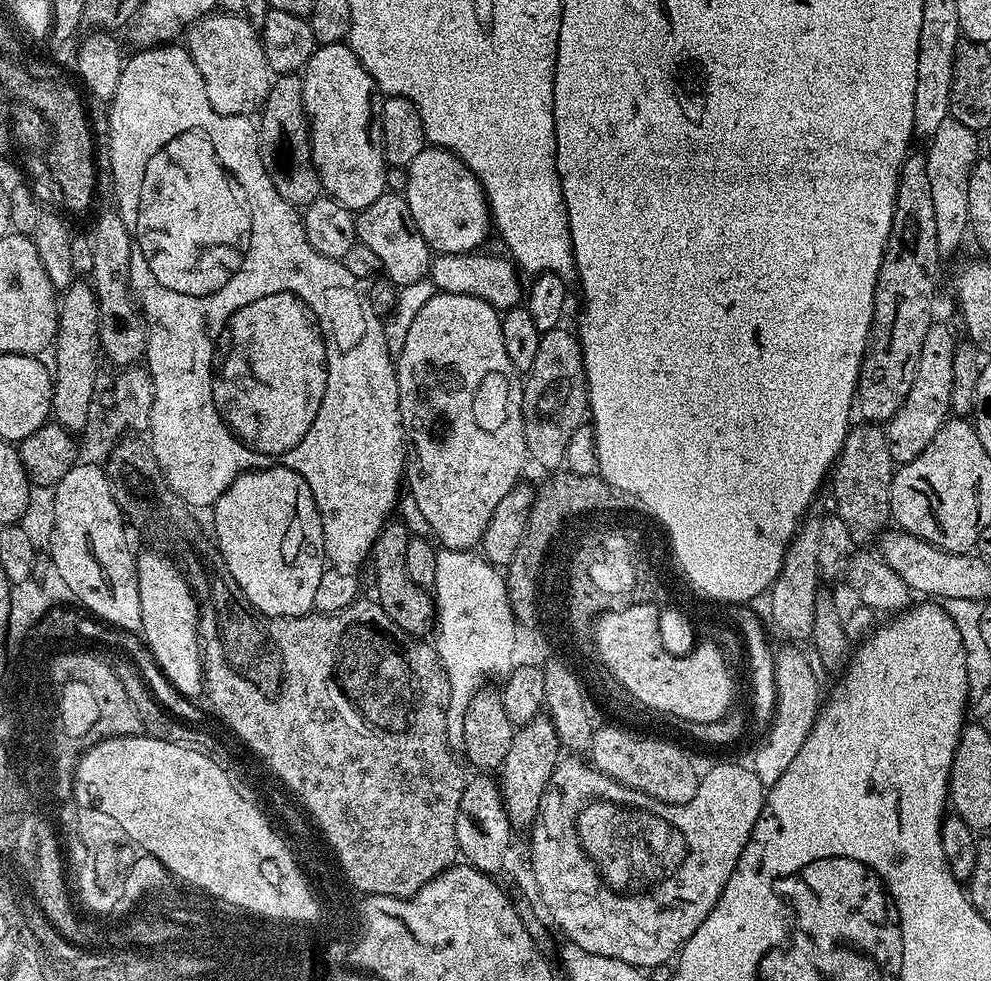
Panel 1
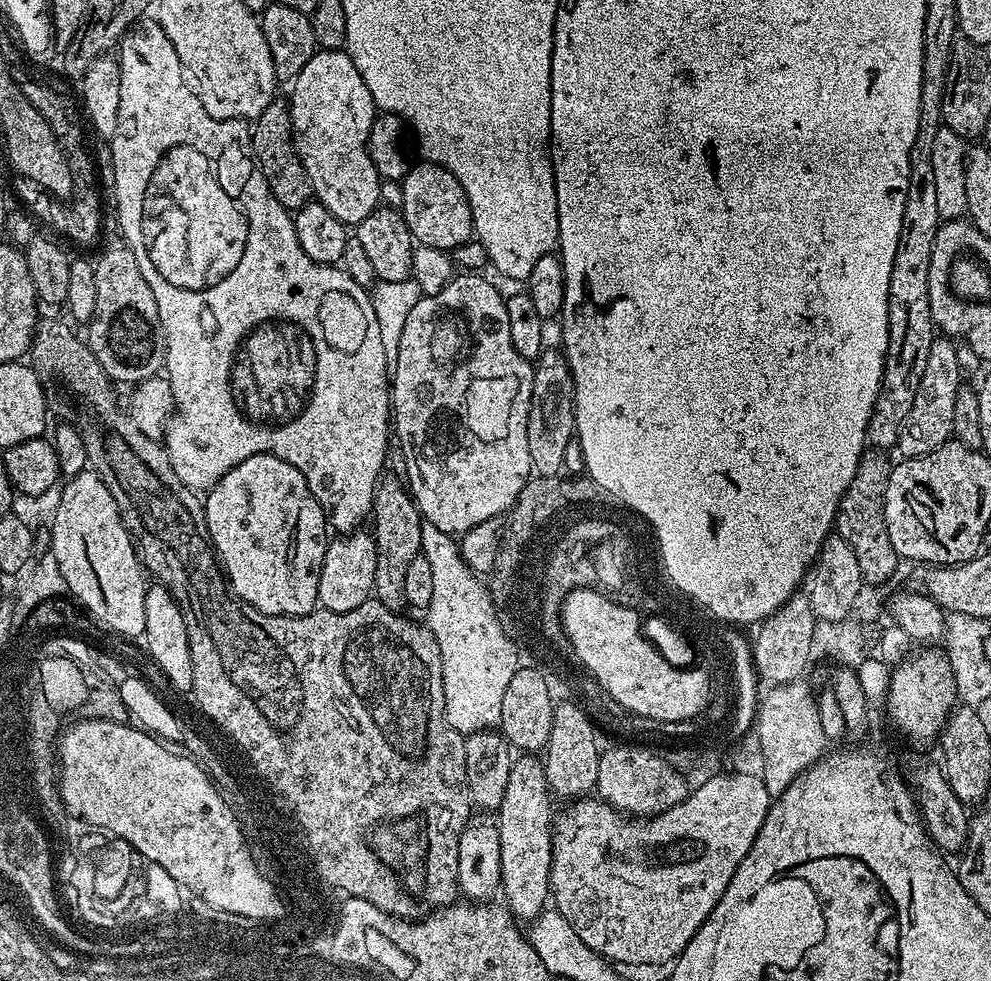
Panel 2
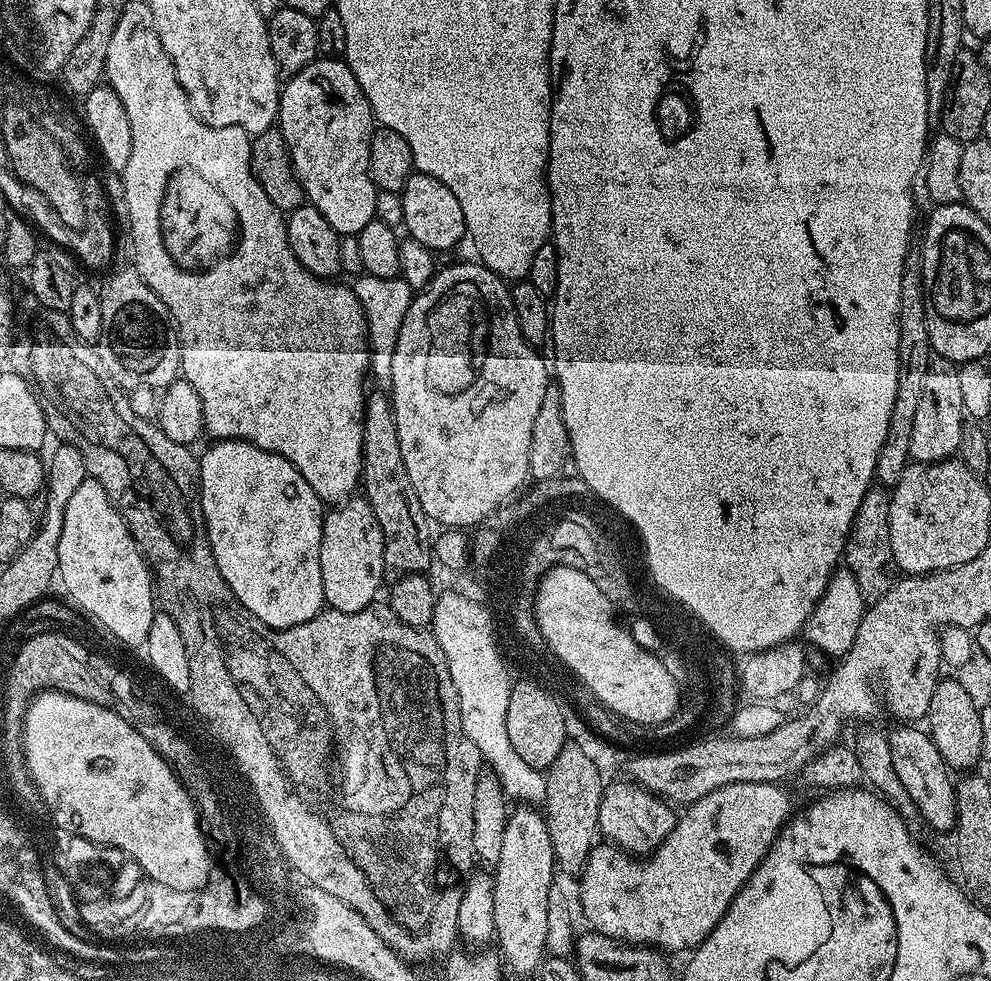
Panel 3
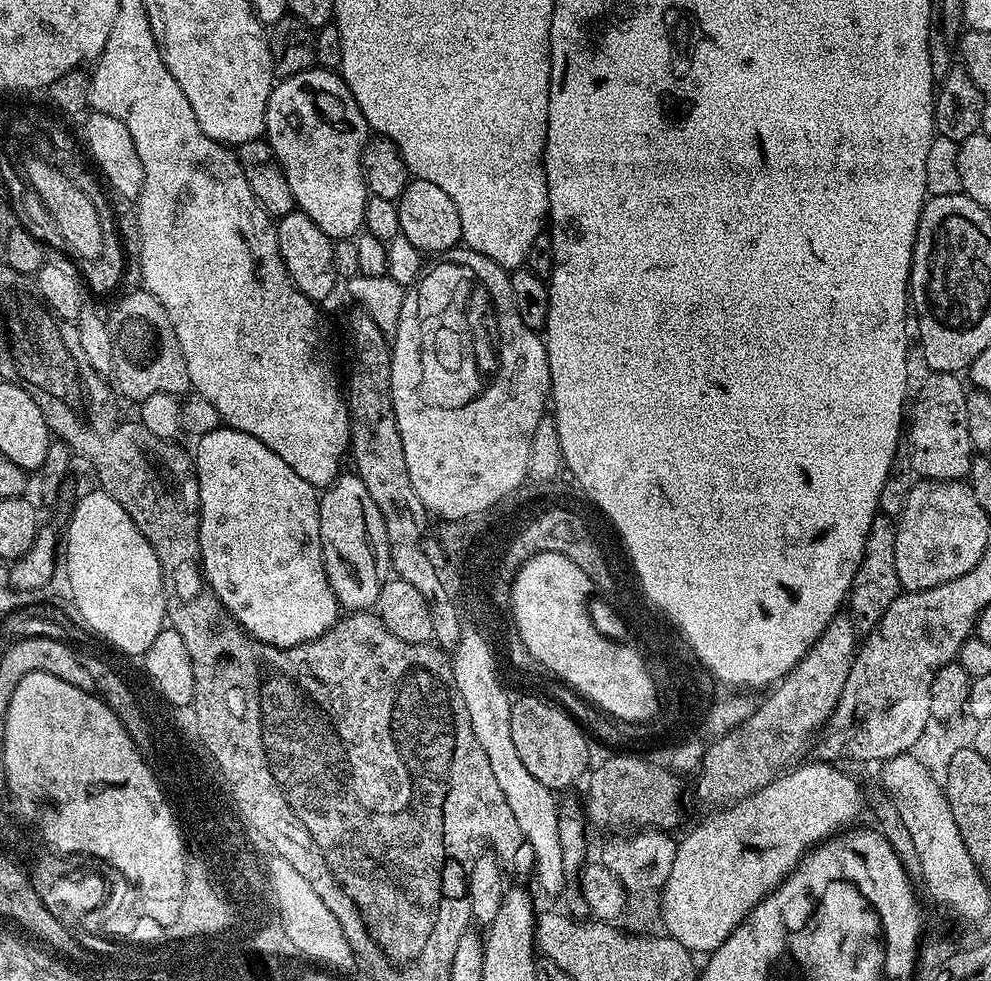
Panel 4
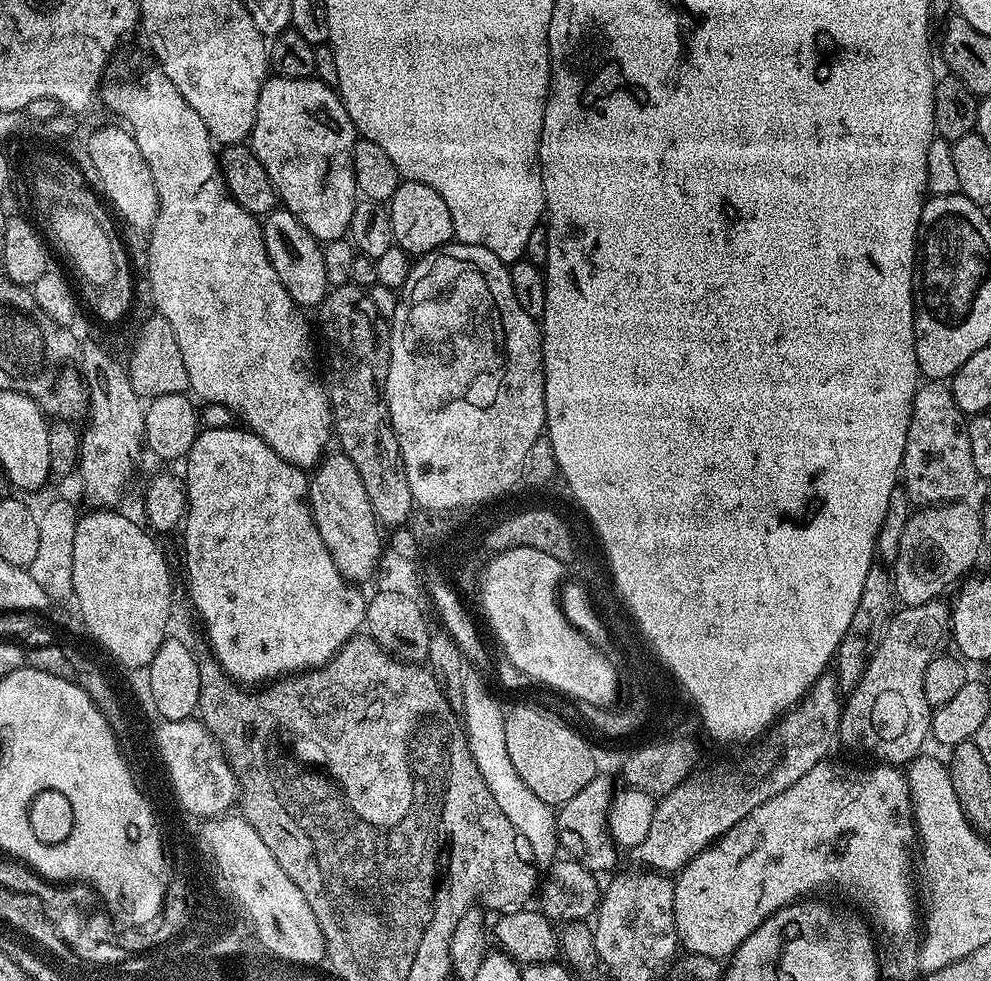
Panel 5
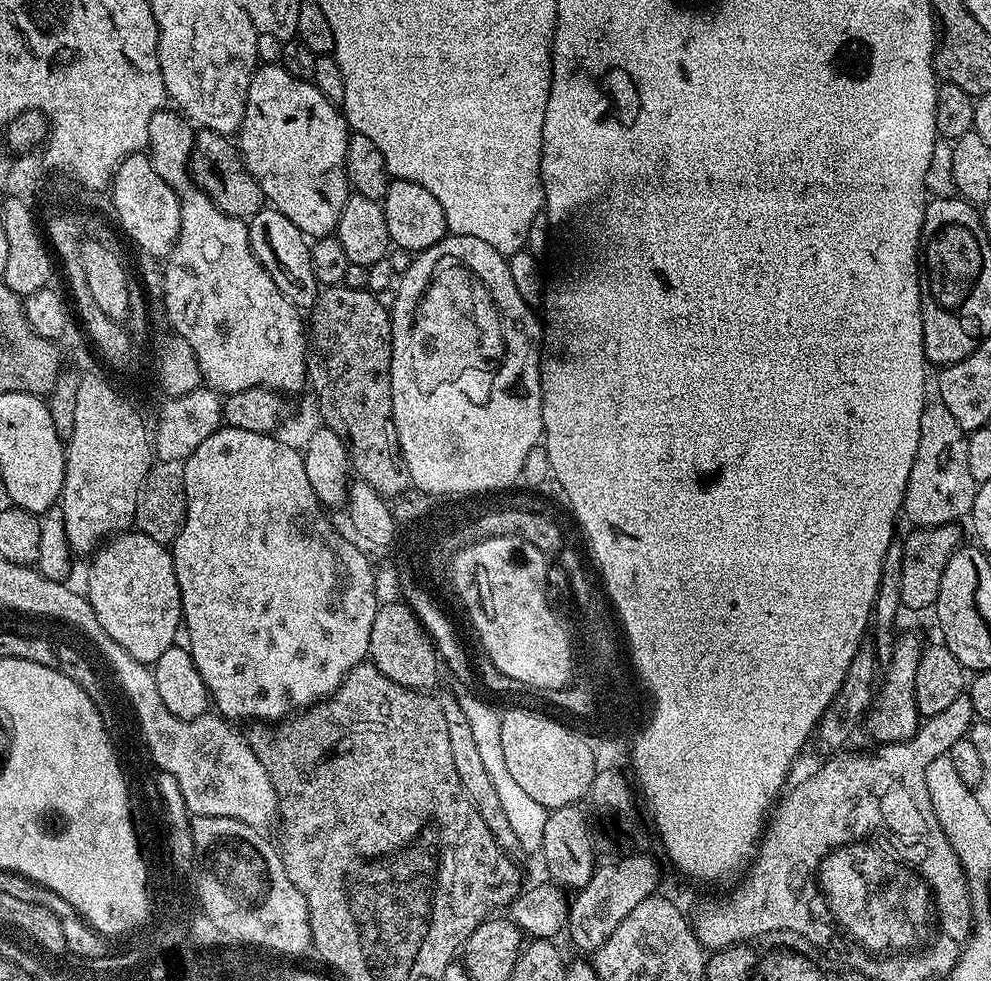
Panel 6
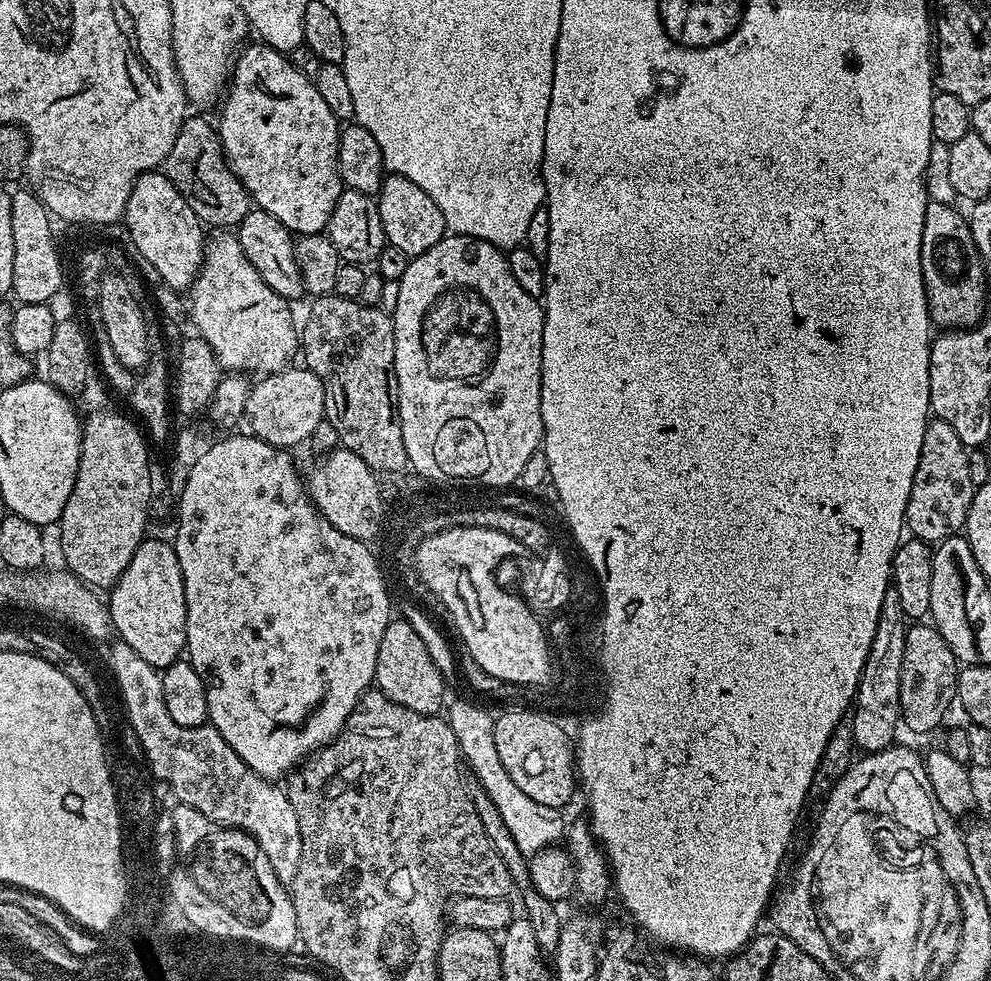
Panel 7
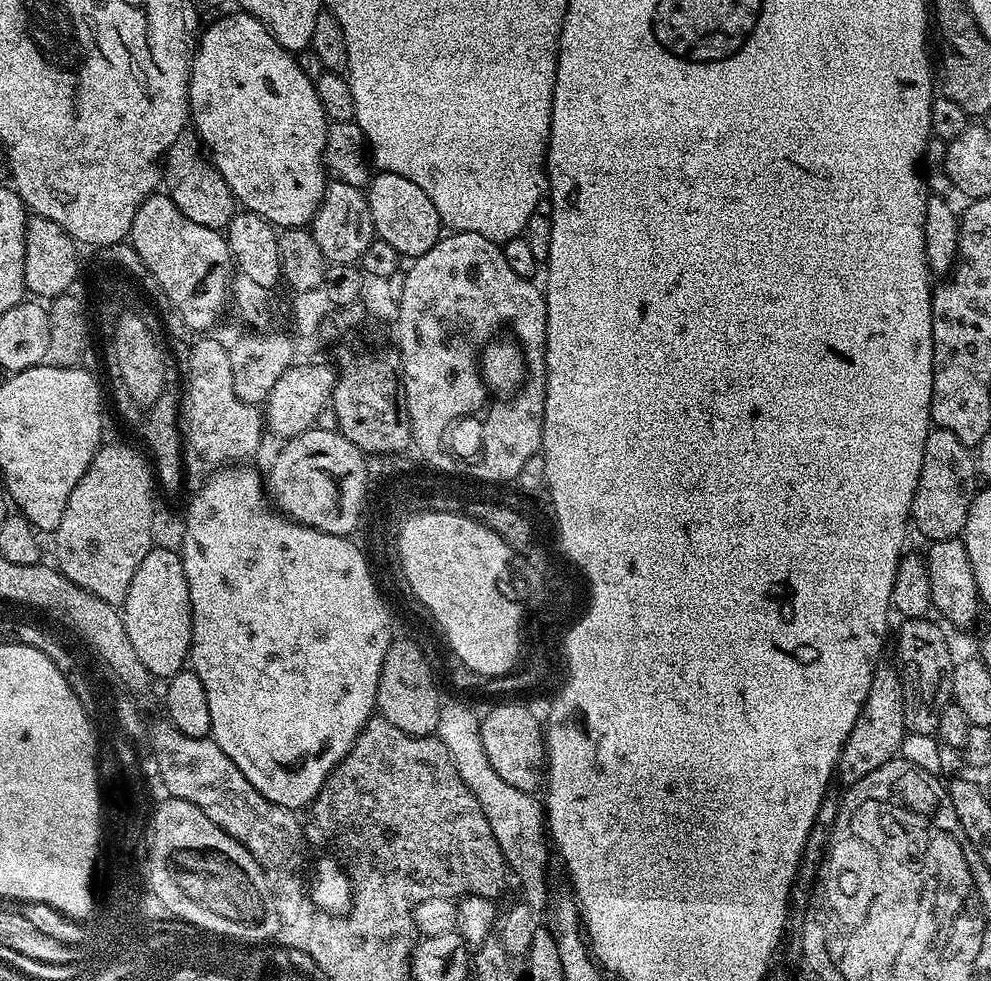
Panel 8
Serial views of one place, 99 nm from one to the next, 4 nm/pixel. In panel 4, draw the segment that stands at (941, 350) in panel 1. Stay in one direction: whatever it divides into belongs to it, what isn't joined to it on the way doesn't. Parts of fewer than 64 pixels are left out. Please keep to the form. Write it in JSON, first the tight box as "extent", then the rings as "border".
{"extent":[906,372,974,480],"border":[[[932,372],[910,404],[906,444],[912,447],[912,471],[925,480],[964,480],[972,465],[974,449],[967,430],[966,384],[959,375]]]}

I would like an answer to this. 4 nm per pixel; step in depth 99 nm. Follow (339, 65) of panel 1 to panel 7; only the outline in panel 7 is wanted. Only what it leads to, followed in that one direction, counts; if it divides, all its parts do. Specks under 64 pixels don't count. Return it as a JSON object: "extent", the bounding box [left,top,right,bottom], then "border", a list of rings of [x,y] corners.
{"extent":[218,42,342,236],"border":[[[263,42],[249,43],[237,55],[235,65],[232,69],[230,83],[226,88],[226,95],[223,97],[224,109],[220,112],[220,124],[218,120],[218,131],[220,134],[220,144],[224,147],[224,157],[228,159],[228,165],[232,168],[232,173],[241,180],[246,186],[248,195],[252,198],[255,207],[266,210],[270,214],[274,214],[274,218],[278,218],[278,222],[282,222],[288,227],[288,231],[300,236],[314,236],[323,233],[328,227],[328,219],[334,210],[334,206],[338,202],[342,185],[340,183],[340,172],[336,168],[336,159],[338,158],[338,142],[340,141],[341,121],[336,119],[334,114],[330,114],[330,110],[326,107],[326,101],[322,99],[322,94],[318,94],[315,83],[309,77],[297,70],[292,63],[289,62],[285,53],[274,50],[268,44]]]}

